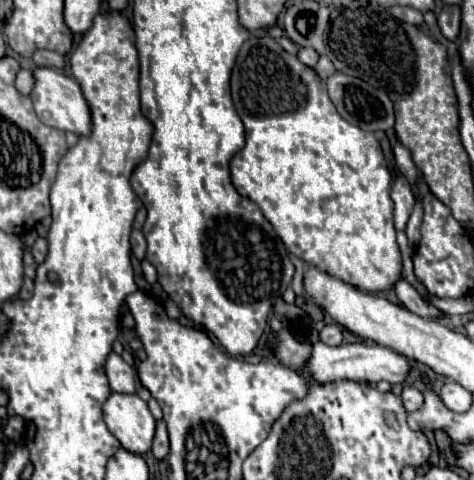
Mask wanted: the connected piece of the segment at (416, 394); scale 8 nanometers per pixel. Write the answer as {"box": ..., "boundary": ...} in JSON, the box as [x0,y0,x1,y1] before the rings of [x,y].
{"box":[403,387,423,411],"boundary":[[[403,387],[403,405],[407,411],[417,411],[423,405],[423,393],[415,387]]]}

